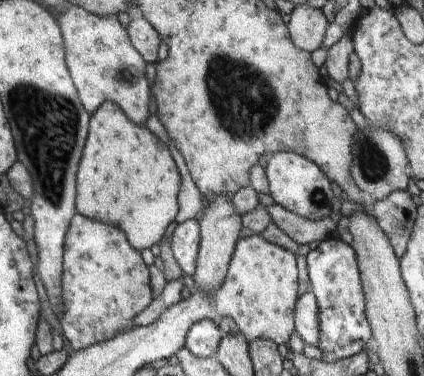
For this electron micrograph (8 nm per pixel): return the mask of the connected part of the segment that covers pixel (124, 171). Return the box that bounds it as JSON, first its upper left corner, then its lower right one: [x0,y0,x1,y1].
[75,102,182,251]

